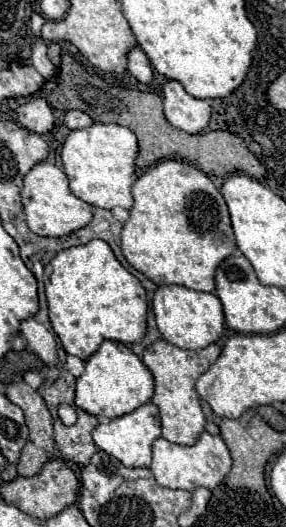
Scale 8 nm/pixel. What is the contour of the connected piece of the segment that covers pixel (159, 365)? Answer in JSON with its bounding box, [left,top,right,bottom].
[141,340,221,446]

